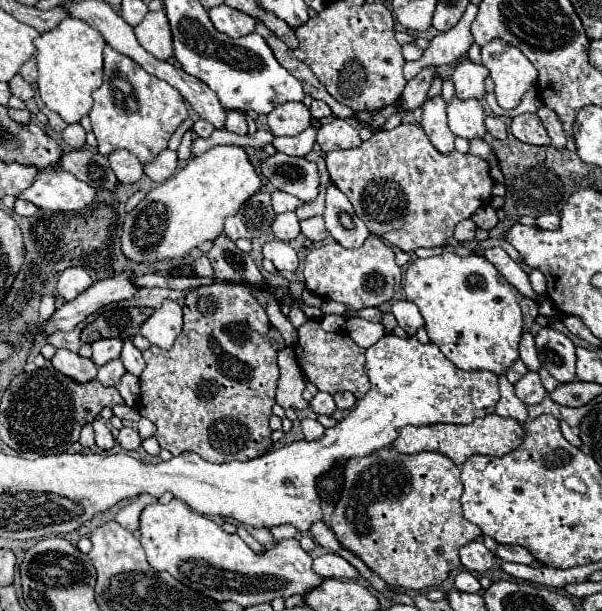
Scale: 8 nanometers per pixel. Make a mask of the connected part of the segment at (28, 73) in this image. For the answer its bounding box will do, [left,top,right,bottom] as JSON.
[20,57,38,83]

